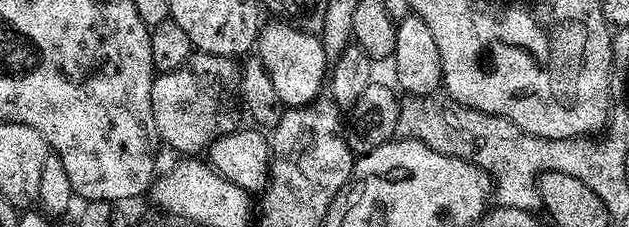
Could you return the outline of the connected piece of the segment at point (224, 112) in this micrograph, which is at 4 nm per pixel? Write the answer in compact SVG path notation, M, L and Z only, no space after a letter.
M201 52L191 53L190 59L188 59L185 65L177 69L176 72L170 72L168 74L158 74L155 77L152 84L152 120L156 120L156 128L158 129L158 137L163 143L166 142L174 150L179 150L179 155L182 156L196 156L199 155L200 150L205 151L216 139L222 136L228 136L233 130L239 129L240 122L238 122L238 110L240 114L240 102L236 95L240 90L240 66L233 58L225 58L224 56L216 56L215 54L203 54Z

